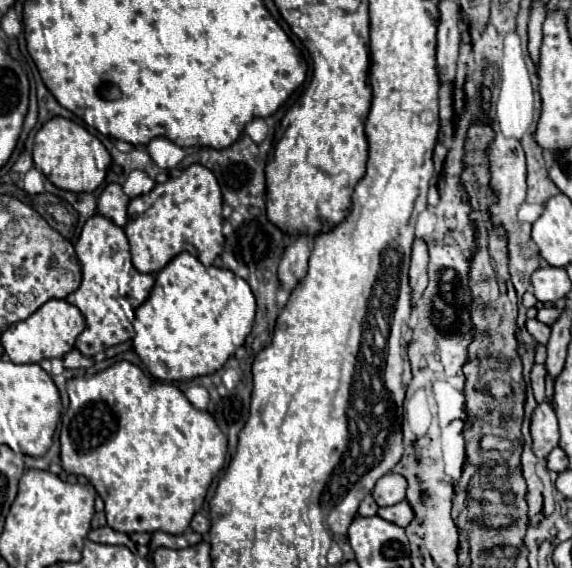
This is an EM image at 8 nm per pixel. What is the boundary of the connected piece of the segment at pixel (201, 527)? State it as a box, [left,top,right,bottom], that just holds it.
[190,513,210,535]

